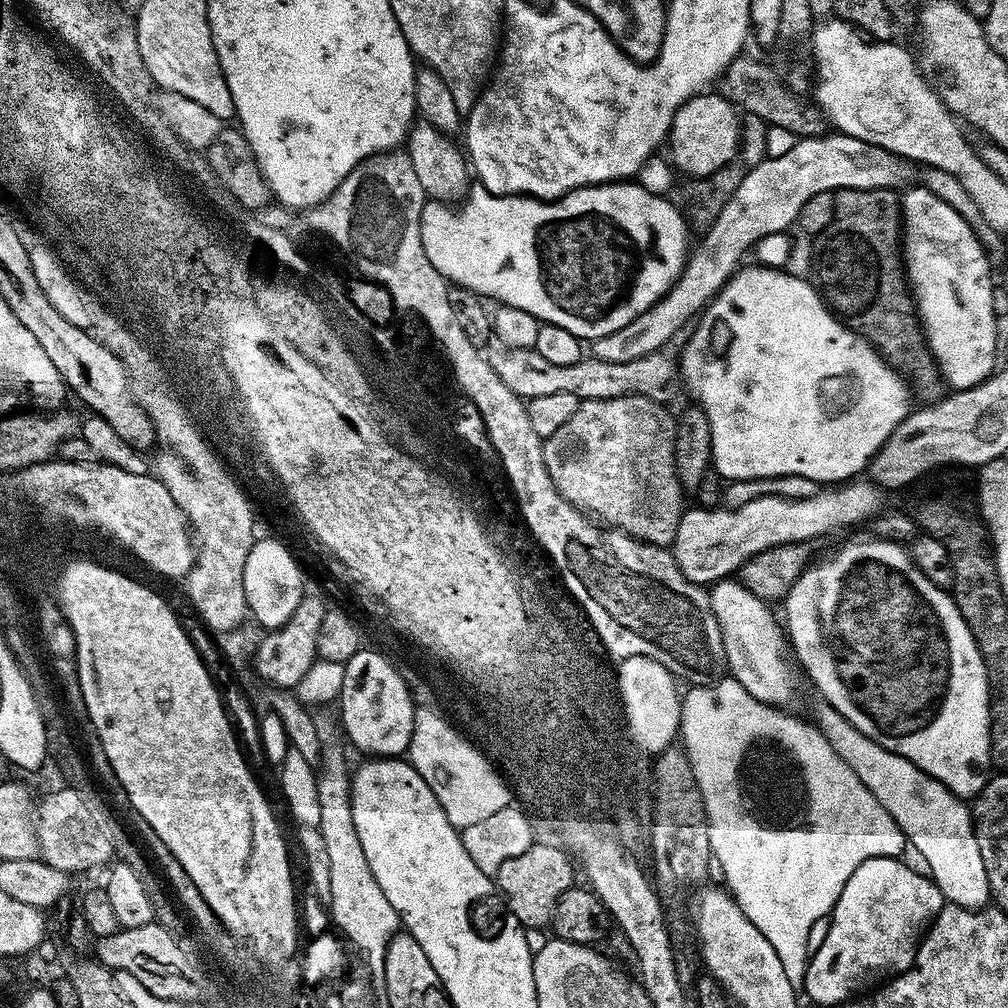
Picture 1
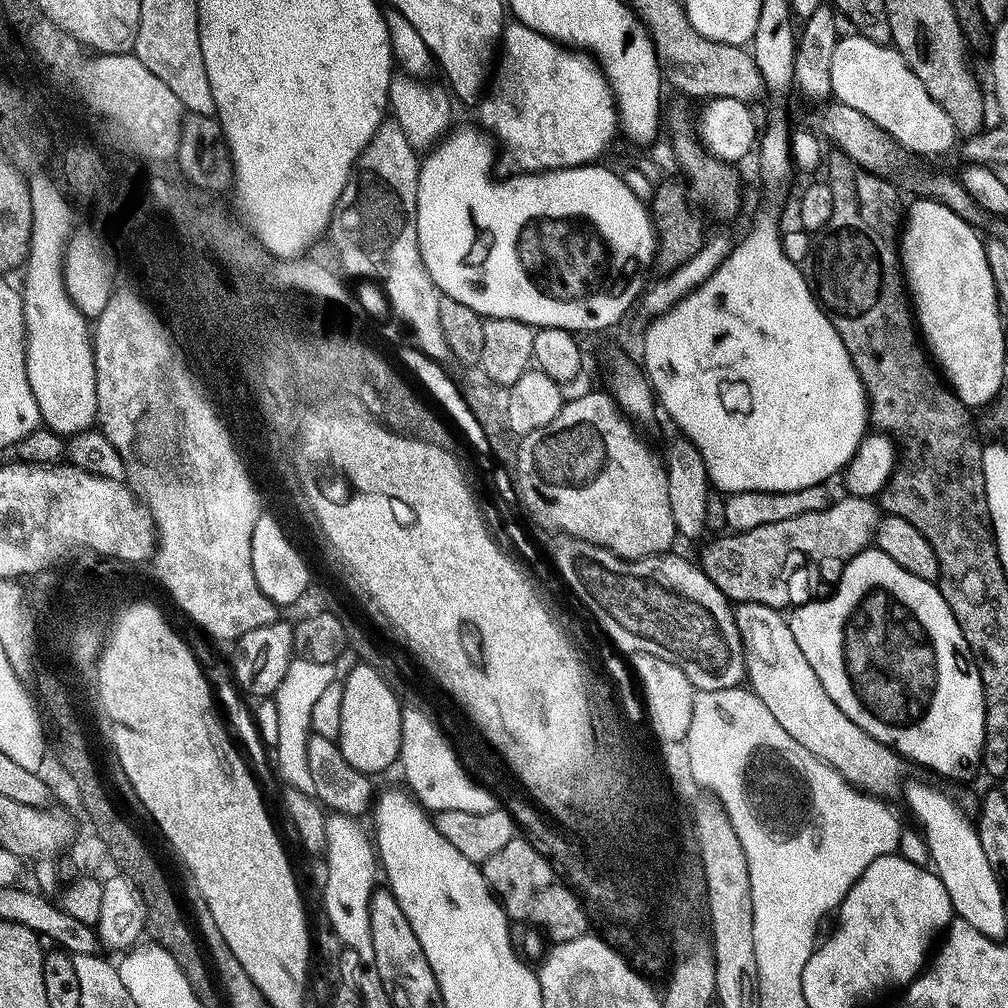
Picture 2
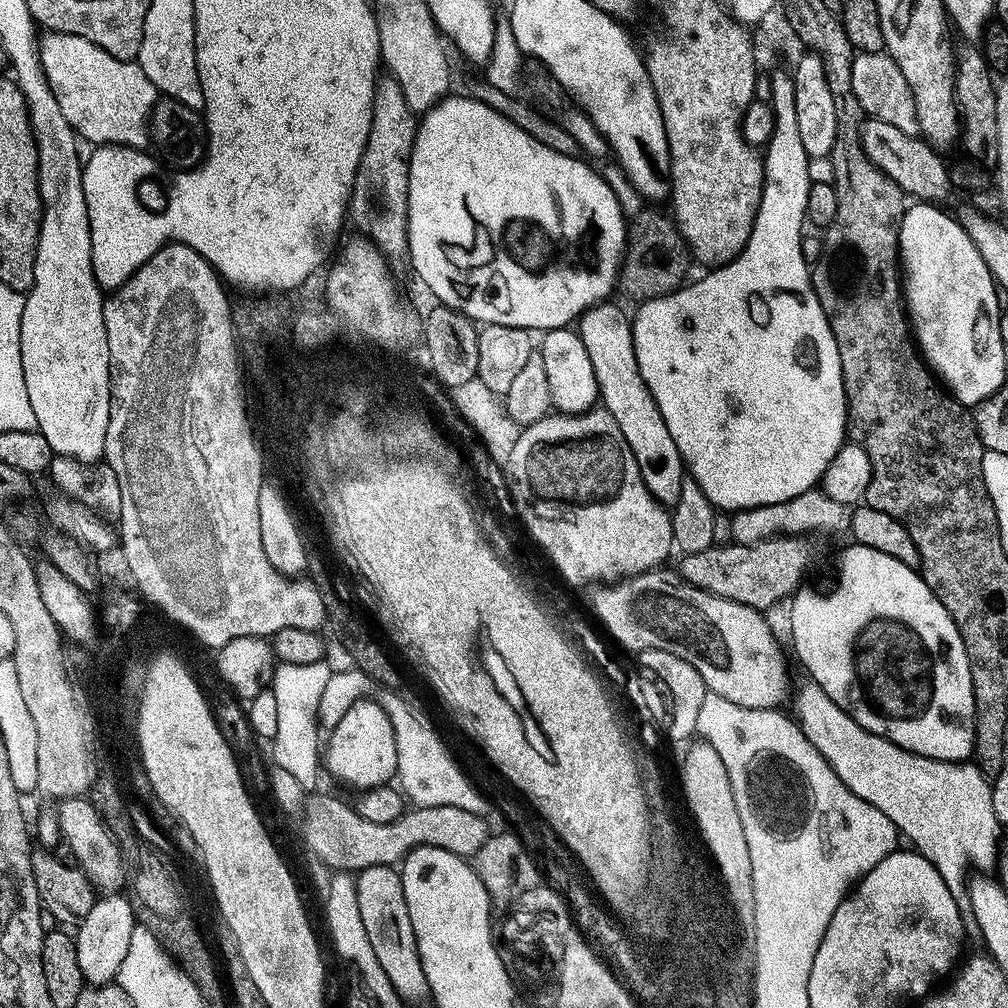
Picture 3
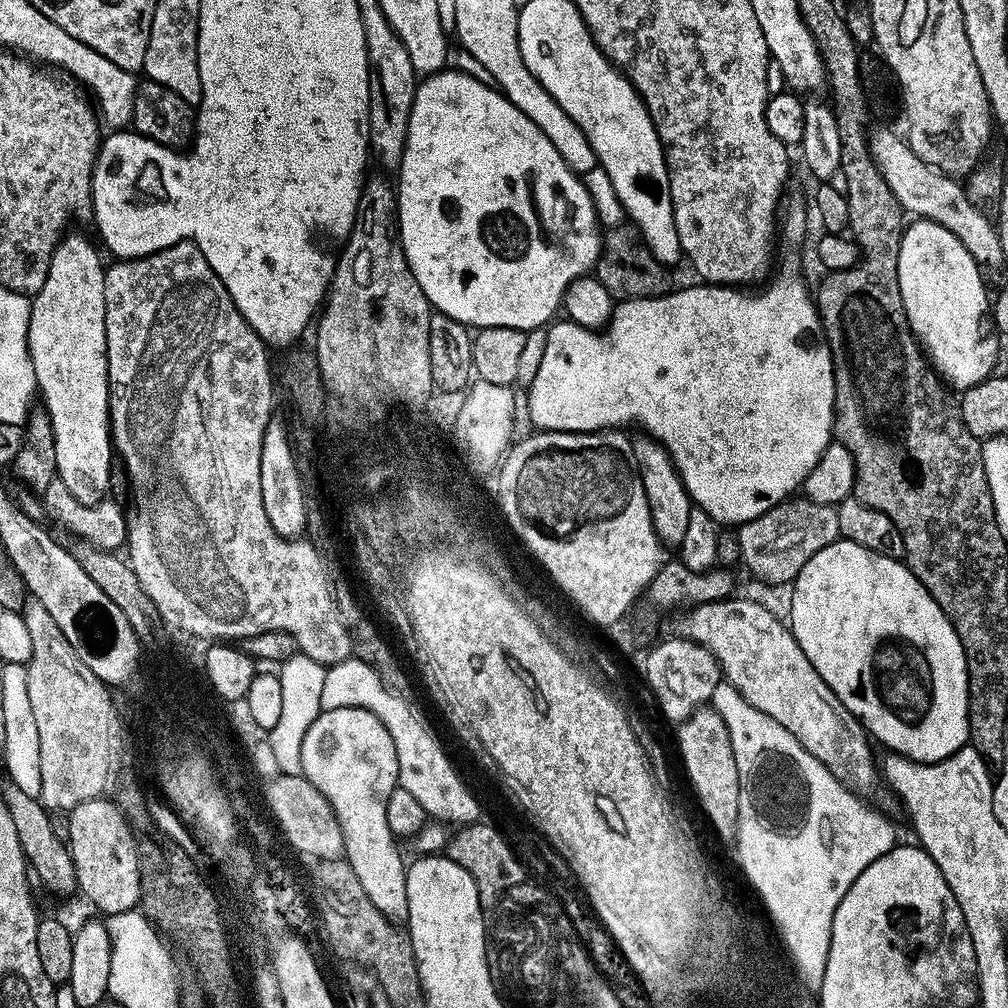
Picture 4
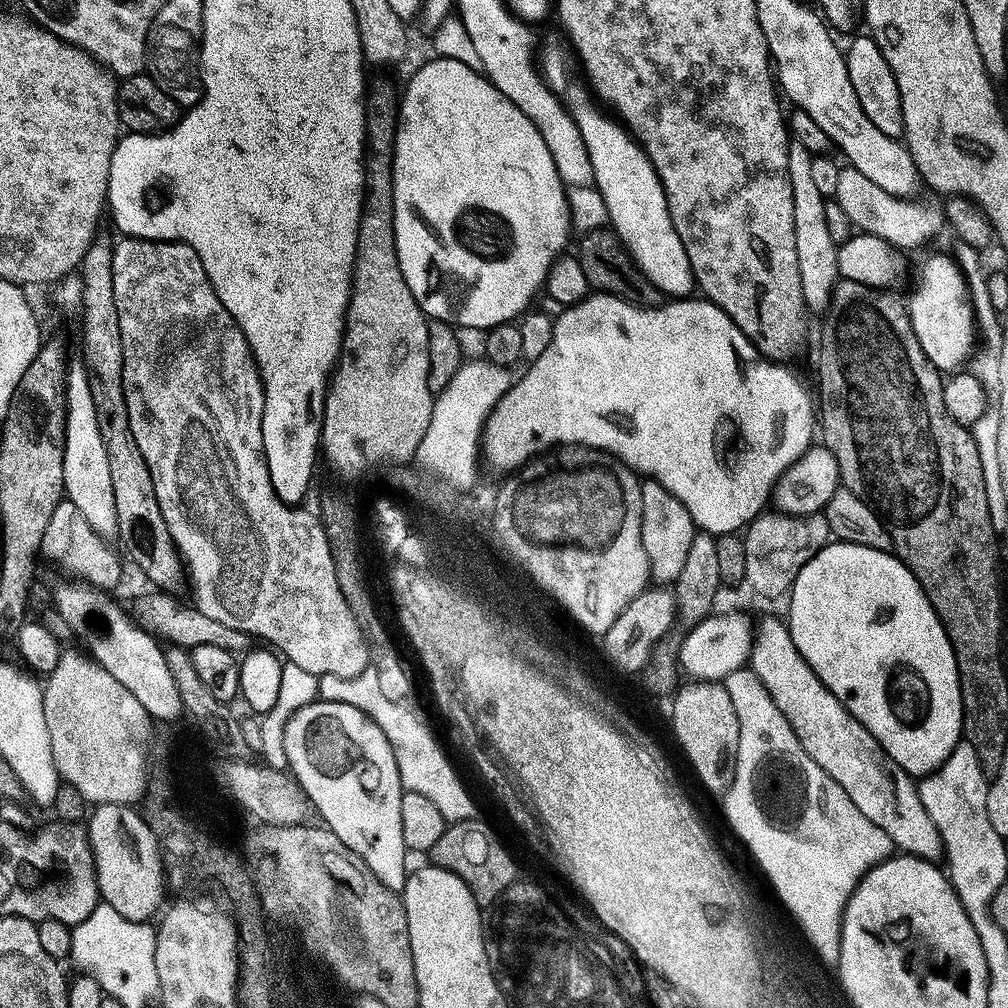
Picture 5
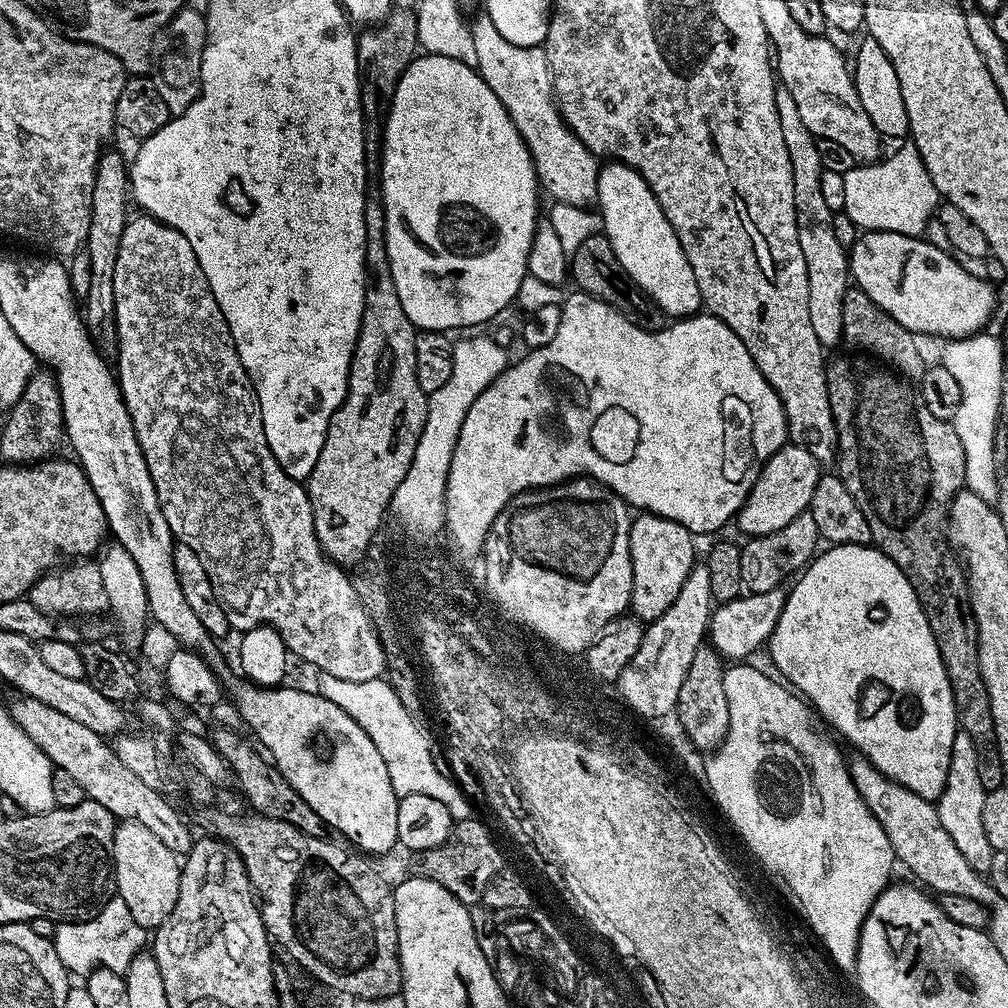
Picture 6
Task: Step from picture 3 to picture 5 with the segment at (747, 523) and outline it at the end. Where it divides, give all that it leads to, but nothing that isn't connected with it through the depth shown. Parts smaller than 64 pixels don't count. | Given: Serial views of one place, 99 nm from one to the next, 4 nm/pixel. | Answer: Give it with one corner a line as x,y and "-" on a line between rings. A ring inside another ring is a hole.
775,510
765,511
748,525
743,537
746,546
744,578
762,598
780,596
783,592
785,595
791,589
802,566
806,566
806,562
810,562
810,558
814,558
814,554
824,547
827,532
828,523
822,514
785,516

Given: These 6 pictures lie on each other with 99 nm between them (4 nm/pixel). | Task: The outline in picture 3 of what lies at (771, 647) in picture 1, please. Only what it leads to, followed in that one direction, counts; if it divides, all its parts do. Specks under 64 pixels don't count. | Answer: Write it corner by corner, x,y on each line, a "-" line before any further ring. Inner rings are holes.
805,682
800,689
795,689
795,719
800,725
802,734
815,746
816,752
826,758
828,765
838,774
838,778
854,795
862,798
870,806
882,810
890,822
894,822
897,833
909,840
911,847
925,856
942,874
942,882
954,894
956,905
961,910
968,908
966,877
968,867
973,864
976,870
992,870
996,867
997,852
1002,843
1002,825
994,814
992,801
992,784
975,763
957,762
955,760
935,760
914,754
910,750
900,748
894,742
858,726
853,716
842,711
838,705
821,690
818,685

